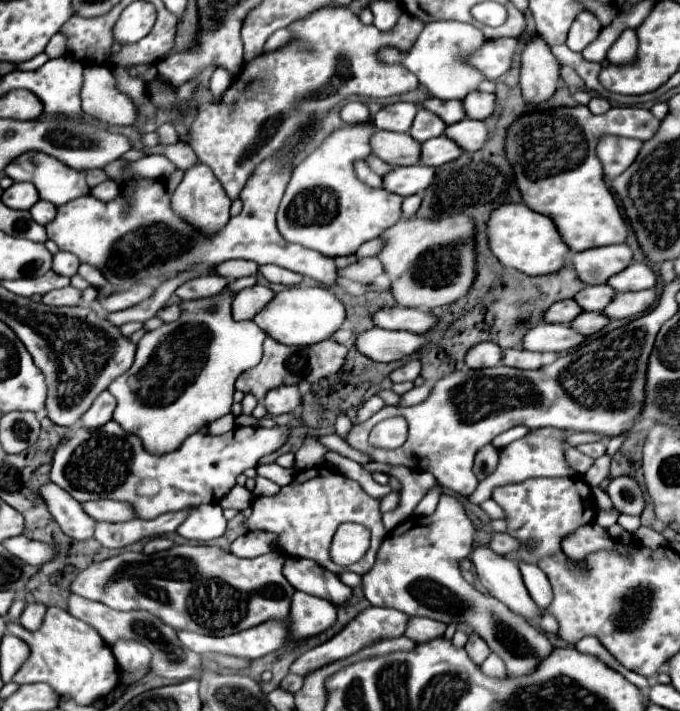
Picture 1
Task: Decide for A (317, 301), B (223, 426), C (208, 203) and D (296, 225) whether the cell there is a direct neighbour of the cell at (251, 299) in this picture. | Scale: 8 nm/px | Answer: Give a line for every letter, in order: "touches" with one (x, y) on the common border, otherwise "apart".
A: touches (264, 307)
B: apart
C: apart
D: apart

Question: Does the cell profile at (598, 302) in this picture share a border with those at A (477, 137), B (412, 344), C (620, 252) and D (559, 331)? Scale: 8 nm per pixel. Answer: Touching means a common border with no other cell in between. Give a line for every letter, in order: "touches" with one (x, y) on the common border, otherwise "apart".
A: apart
B: apart
C: touches (597, 284)
D: apart

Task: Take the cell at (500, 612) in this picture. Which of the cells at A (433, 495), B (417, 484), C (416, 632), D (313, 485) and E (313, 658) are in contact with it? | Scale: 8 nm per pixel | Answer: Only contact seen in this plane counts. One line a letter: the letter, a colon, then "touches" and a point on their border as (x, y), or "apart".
A: touches (434, 511)
B: touches (401, 522)
C: touches (429, 617)
D: touches (376, 555)
E: touches (392, 608)

